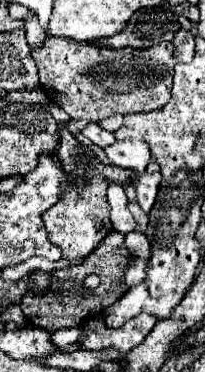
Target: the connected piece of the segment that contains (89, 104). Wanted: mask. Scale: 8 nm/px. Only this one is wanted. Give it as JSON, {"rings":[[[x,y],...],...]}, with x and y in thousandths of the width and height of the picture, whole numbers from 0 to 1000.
{"rings":[[[244,99],[224,105],[224,126],[156,132],[156,153],[185,175],[195,228],[234,250],[234,266],[302,288],[341,320],[478,331],[556,304],[624,309],[790,293],[790,282],[829,272],[859,180],[839,116],[780,116],[722,132],[527,132]]]}

